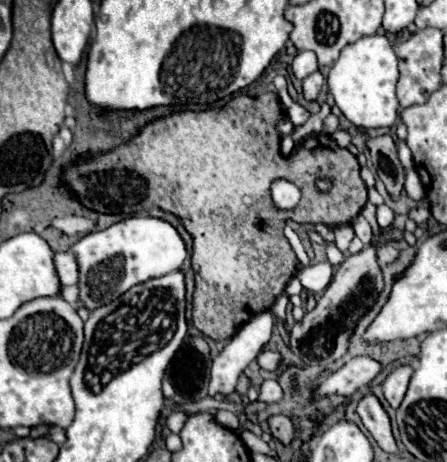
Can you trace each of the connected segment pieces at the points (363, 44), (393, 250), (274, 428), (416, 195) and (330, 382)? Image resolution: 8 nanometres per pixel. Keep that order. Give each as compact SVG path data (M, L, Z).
M384 34L368 36L342 48L340 58L332 64L326 82L330 94L336 100L336 106L354 126L390 128L398 120L398 108L400 108L396 100L398 60L392 50L392 44Z
M380 244L376 248L376 258L380 258L382 264L388 264L398 258L398 248L394 244Z
M272 414L272 416L268 416L268 426L270 426L272 436L276 436L282 444L290 444L290 440L294 436L294 426L288 416Z
M408 170L406 172L406 184L404 184L408 196L412 196L414 200L420 200L424 196L424 186L420 182L420 176L416 170Z
M352 358L340 370L328 376L320 386L320 396L352 396L354 392L366 388L374 376L380 372L380 364L372 358Z

